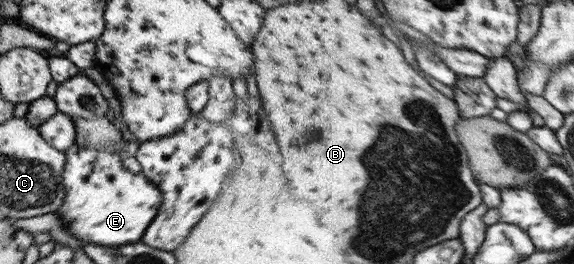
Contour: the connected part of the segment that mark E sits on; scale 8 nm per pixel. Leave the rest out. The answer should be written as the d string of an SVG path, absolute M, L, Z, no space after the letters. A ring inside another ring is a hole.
M77 144L71 145L65 152L65 164L63 164L63 172L61 172L61 186L65 191L65 196L63 196L63 202L61 206L54 211L56 215L59 215L59 219L63 219L62 225L67 227L67 232L76 239L81 239L85 243L91 243L100 247L104 246L120 246L125 243L135 243L141 241L141 236L143 236L143 230L147 228L147 225L151 223L157 210L161 205L161 192L159 192L143 175L139 173L131 173L121 164L121 159L124 156L118 155L118 153L113 153L110 149L94 149L93 147L79 147Z

